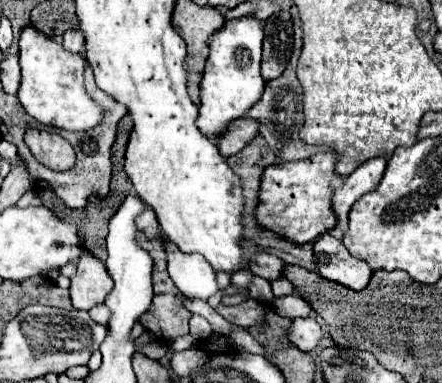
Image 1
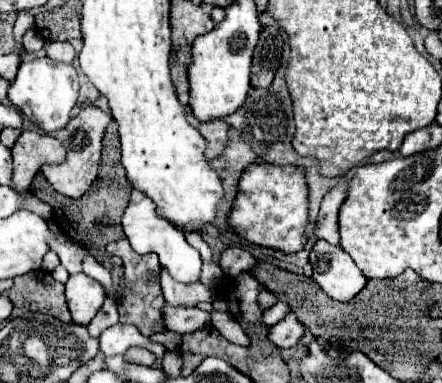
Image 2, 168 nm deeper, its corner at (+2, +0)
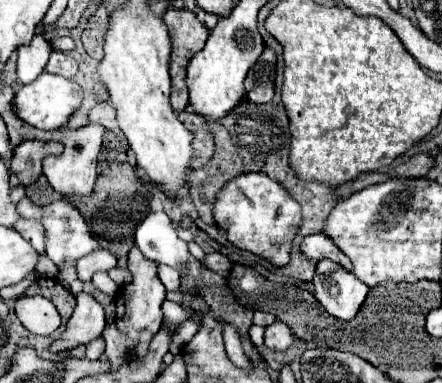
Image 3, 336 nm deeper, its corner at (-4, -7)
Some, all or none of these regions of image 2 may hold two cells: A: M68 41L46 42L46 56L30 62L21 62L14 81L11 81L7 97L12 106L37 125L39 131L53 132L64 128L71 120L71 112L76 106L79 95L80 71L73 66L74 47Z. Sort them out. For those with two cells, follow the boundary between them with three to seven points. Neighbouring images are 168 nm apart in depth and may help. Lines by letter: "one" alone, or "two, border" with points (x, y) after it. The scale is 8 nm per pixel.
A: two, border (45, 57), (47, 56), (56, 62), (72, 64)

